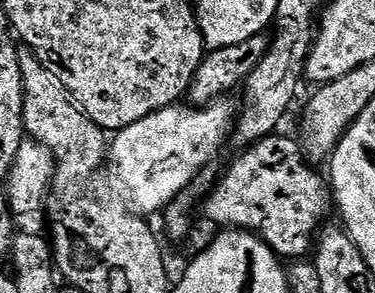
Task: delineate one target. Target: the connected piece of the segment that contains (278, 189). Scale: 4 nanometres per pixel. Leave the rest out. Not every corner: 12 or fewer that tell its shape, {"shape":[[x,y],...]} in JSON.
{"shape":[[281,133],[247,148],[202,203],[277,253],[334,211],[329,180]]}

